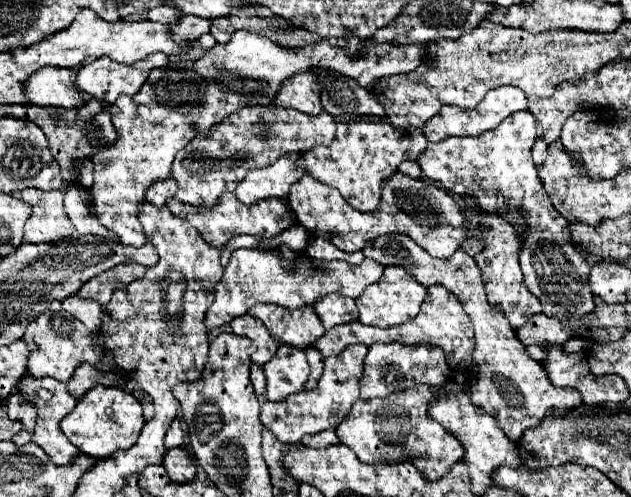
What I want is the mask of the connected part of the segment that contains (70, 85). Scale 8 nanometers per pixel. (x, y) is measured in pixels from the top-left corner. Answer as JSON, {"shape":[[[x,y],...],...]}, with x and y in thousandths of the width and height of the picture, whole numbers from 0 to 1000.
{"shape":[[[68,137],[46,157],[40,185],[59,213],[84,217],[128,217],[135,197],[119,169],[119,141],[106,137]]]}

